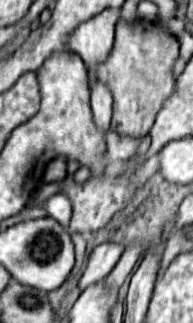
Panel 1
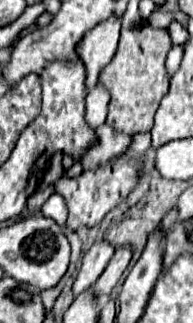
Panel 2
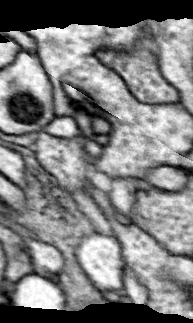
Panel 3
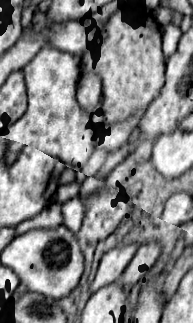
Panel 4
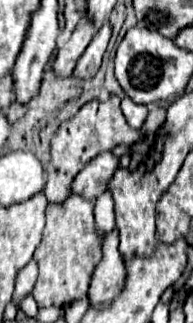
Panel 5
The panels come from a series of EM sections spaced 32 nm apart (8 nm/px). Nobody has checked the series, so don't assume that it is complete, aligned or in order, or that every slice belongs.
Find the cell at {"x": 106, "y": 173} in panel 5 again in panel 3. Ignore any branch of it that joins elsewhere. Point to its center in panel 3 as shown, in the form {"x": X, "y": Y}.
{"x": 123, "y": 197}

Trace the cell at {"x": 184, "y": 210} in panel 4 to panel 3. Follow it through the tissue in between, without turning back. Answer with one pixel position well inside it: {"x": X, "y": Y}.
{"x": 46, "y": 260}

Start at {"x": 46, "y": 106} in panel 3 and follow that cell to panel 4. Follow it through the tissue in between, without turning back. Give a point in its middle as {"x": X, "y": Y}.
{"x": 50, "y": 263}

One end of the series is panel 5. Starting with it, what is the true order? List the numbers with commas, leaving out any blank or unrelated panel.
5, 2, 1, 3, 4

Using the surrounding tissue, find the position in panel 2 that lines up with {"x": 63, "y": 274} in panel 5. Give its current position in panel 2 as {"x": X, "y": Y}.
{"x": 139, "y": 59}

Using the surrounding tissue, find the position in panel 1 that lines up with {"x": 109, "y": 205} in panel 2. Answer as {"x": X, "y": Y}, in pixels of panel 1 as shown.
{"x": 114, "y": 209}

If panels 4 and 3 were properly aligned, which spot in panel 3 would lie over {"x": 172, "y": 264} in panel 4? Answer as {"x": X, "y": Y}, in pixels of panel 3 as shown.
{"x": 4, "y": 223}

